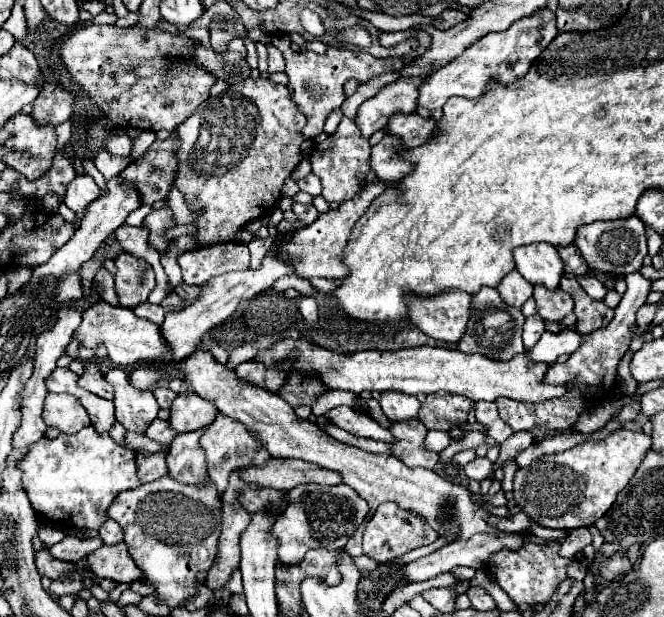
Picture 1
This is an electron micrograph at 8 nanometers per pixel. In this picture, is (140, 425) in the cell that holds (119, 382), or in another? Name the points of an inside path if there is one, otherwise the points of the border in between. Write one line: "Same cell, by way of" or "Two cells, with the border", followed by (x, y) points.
Same cell, by way of (135, 407), (138, 421)

